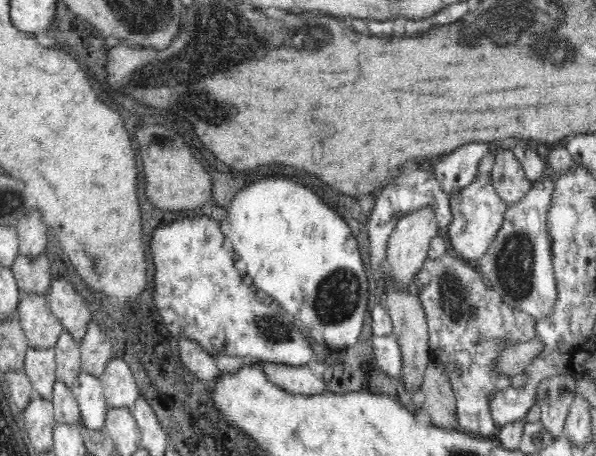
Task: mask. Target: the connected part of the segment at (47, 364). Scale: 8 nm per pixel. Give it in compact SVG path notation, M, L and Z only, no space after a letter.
M29 346L24 359L23 370L29 376L34 393L51 400L54 383L57 381L54 348Z

